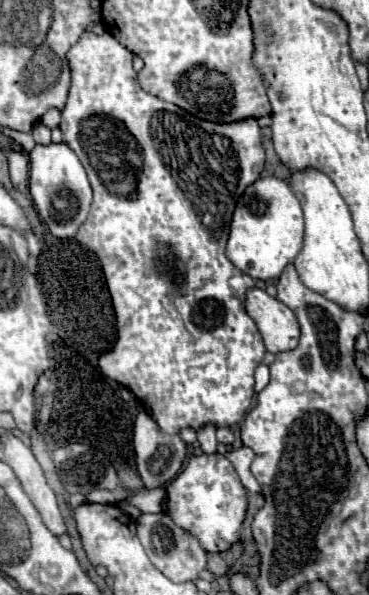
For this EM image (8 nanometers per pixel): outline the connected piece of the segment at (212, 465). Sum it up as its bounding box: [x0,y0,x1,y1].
[167,454,247,552]

